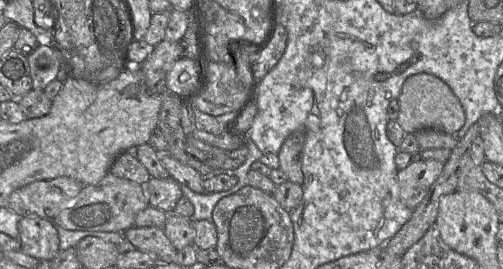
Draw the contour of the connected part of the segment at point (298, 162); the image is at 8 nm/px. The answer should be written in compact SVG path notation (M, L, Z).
M297 130L290 134L278 153L280 168L288 180L302 186L304 175L302 172L302 150L305 143L304 130Z

